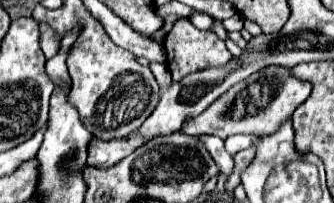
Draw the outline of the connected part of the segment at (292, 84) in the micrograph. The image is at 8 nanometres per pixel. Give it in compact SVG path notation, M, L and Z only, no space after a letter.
M270 65L268 69L262 69L260 73L252 73L252 77L236 83L204 113L186 121L182 125L182 133L188 133L192 137L216 135L222 139L236 133L272 135L282 125L282 121L286 121L294 113L294 109L308 99L308 95L310 91L296 91L296 77L292 77L290 67Z

